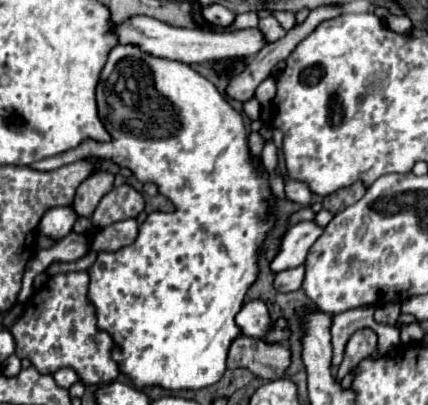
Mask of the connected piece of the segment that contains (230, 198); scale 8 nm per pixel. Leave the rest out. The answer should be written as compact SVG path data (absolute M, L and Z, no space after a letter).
M117 45L111 49L107 63L101 71L99 83L97 83L97 109L99 109L99 119L103 121L105 129L111 135L111 141L103 143L103 141L93 141L93 139L85 139L79 147L65 151L61 155L43 159L43 161L35 161L31 167L37 171L53 171L55 165L63 167L81 159L111 159L121 167L127 167L133 171L133 175L139 181L153 181L159 185L159 193L163 193L165 197L169 197L175 205L175 213L151 213L147 217L147 221L139 227L139 237L133 245L127 245L123 249L119 249L117 253L99 253L95 265L89 269L89 299L93 301L95 309L97 309L97 319L99 319L99 327L105 329L117 343L119 349L113 349L113 359L119 363L121 371L125 375L129 375L133 379L133 383L137 387L145 387L145 385L159 385L163 389L203 389L209 387L213 383L217 383L221 379L221 375L225 373L225 361L227 361L227 351L229 351L229 341L233 341L233 337L237 337L237 333L241 333L241 329L235 323L235 315L241 311L243 307L243 299L245 293L249 289L249 285L257 279L257 251L263 245L263 239L267 235L267 231L273 227L273 221L267 217L271 205L273 205L273 195L269 189L269 175L267 171L261 173L257 169L257 165L253 163L253 157L249 155L249 147L247 147L247 131L243 127L243 119L241 115L227 103L227 99L215 89L215 85L211 81L207 81L205 77L201 77L197 71L193 71L189 65L179 63L179 61L171 61L171 59L161 59L161 57L149 57L147 53L141 53L141 49L133 49L133 45Z

